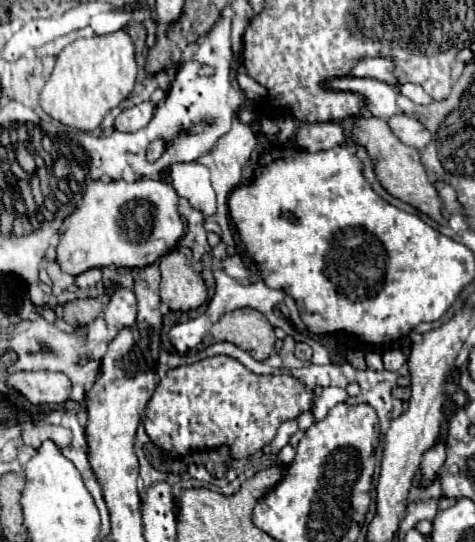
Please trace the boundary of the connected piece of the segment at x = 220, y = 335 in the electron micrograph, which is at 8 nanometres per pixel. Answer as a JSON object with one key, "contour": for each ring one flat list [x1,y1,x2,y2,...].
{"contour":[[241,308,225,314,217,324,213,324,207,344,231,342,241,350,249,352,255,360,265,360,275,350,275,332,269,320,251,308]]}

